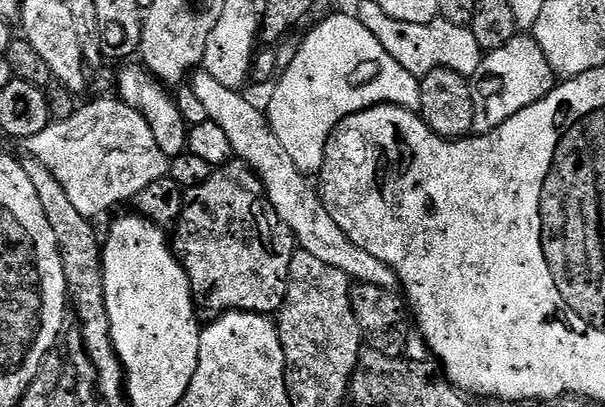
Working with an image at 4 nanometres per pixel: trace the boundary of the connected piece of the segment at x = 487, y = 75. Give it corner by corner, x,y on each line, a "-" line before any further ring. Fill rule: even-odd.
532,35
514,36
504,47
483,54
478,69
470,77
474,103
473,130
476,133
494,131
510,115
518,115
526,107
541,101
558,84
558,76

